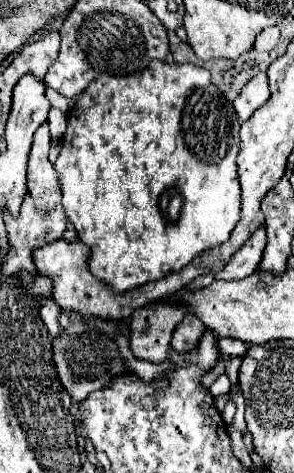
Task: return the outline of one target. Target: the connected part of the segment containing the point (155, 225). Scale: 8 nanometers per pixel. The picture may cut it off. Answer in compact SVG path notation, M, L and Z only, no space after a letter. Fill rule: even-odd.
M152 61L144 71L126 75L126 77L112 77L100 75L94 79L82 95L78 95L74 109L68 115L68 129L62 139L62 151L54 169L58 171L58 183L62 191L62 207L68 219L74 223L78 237L84 245L90 247L90 271L98 279L106 281L114 291L128 291L132 287L140 287L148 281L158 281L168 273L180 271L186 267L198 253L218 247L228 241L230 231L236 227L240 219L240 183L236 171L236 155L238 155L238 115L232 103L226 101L224 93L218 91L216 85L210 81L210 71L196 67L192 63L166 63L166 61Z

